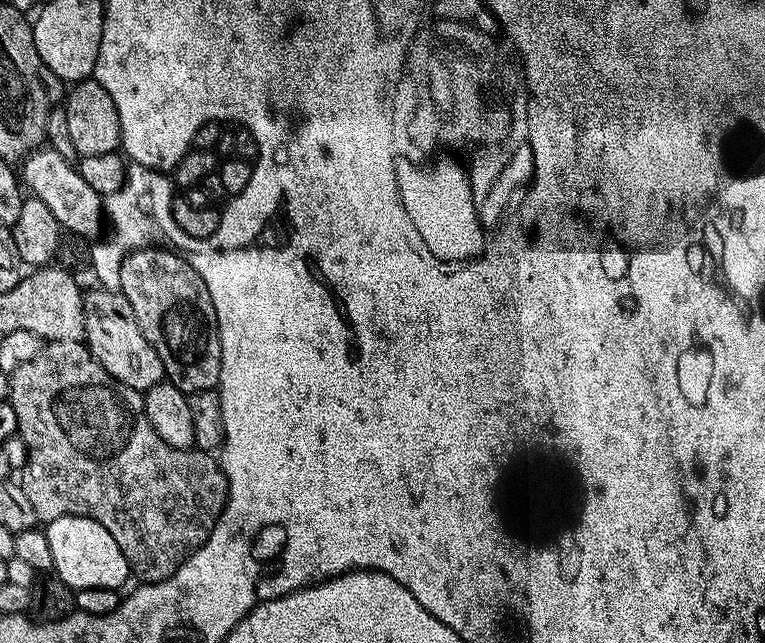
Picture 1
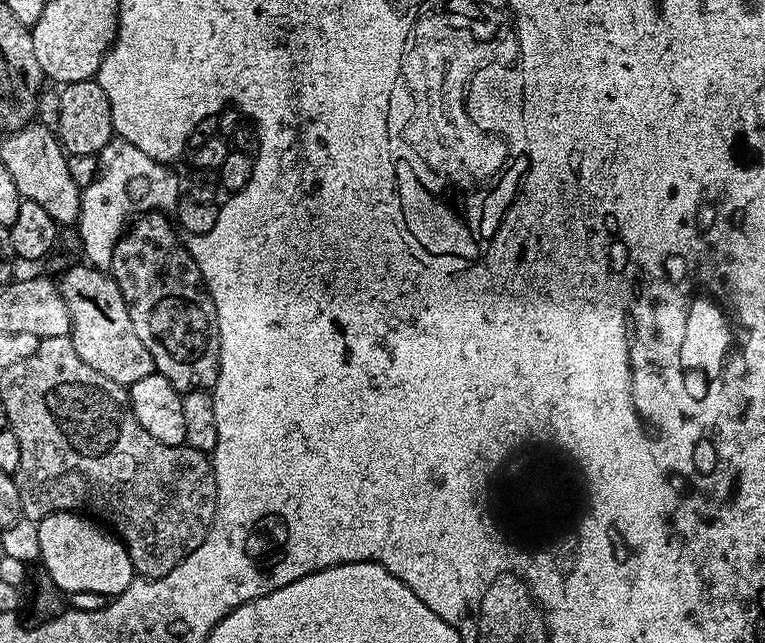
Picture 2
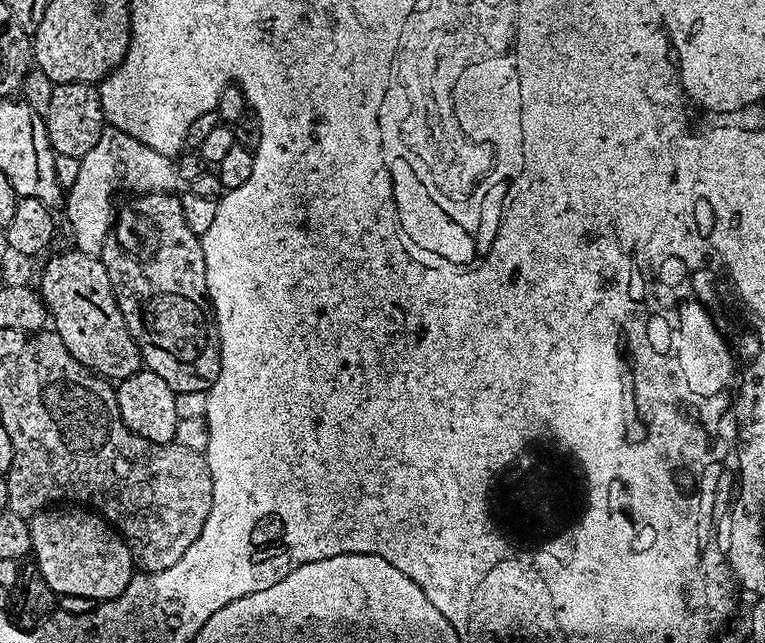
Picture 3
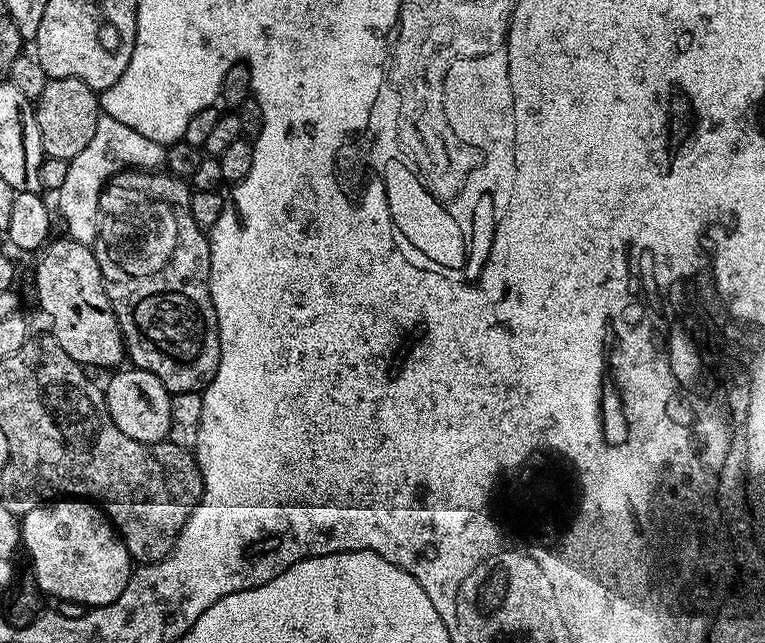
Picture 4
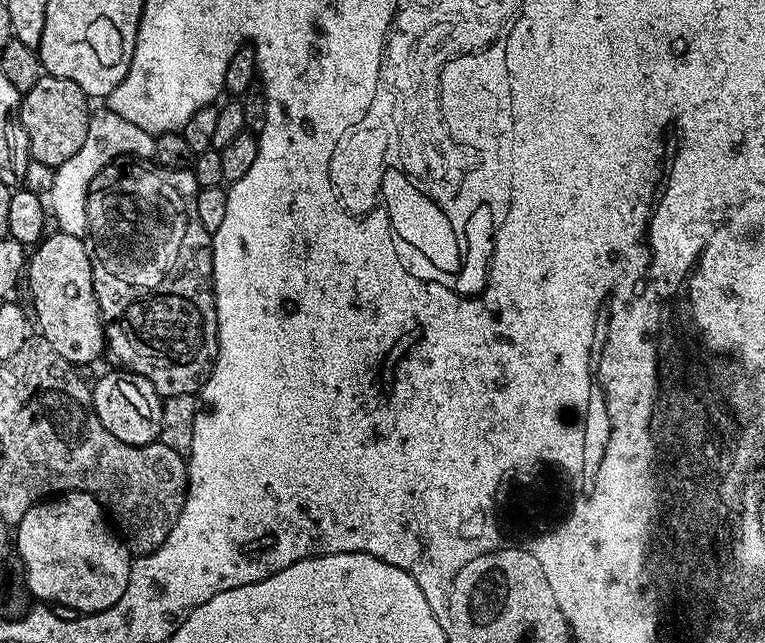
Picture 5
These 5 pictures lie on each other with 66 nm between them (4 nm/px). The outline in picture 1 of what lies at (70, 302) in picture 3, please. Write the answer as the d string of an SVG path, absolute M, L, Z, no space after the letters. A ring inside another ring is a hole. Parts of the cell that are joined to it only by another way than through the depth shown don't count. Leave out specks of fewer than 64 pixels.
M101 286L94 288L84 297L83 343L88 345L90 354L106 374L143 394L165 379L162 358L158 358L154 346L146 342L146 334L142 334L138 318L134 318L134 310L130 302L126 302L123 292L112 292Z

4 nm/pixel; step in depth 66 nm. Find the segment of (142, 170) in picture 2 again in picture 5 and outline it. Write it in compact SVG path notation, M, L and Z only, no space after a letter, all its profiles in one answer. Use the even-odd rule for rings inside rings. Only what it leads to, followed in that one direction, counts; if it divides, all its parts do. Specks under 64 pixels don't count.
M107 108L96 109L88 119L86 139L82 148L69 161L54 170L54 182L48 193L50 214L57 218L61 232L83 237L88 229L88 192L96 177L101 175L116 158L138 156L153 159L156 153L155 137L138 126L131 125L126 118L119 117Z

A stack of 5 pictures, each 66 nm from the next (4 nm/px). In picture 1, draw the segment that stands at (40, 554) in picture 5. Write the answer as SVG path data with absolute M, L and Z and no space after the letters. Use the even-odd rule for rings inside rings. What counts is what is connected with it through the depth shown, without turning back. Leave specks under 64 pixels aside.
M63 516L47 521L46 531L50 542L50 558L55 579L66 582L73 590L81 588L113 588L122 589L130 580L130 569L126 562L126 554L114 542L110 530L94 518L85 516Z

